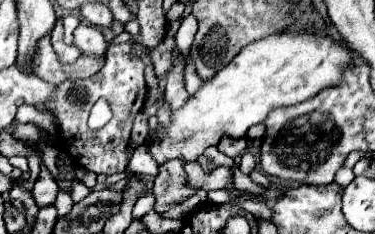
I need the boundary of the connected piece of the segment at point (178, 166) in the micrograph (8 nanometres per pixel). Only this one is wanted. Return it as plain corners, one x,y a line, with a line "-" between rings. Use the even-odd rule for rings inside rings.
169,160
169,164
163,164
159,168
159,174
153,184
155,212
161,216
167,212
167,206
181,204
195,192
197,188
187,184
187,174
183,170
181,160

